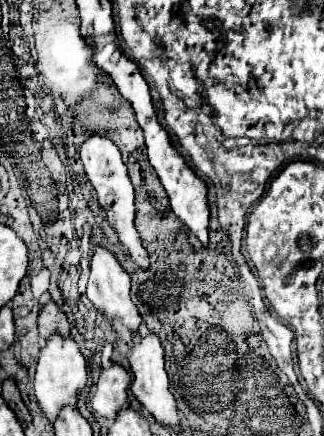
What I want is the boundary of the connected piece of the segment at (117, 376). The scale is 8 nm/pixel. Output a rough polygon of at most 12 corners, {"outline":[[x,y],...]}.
{"outline":[[112,364],[102,370],[92,410],[114,420],[128,402],[130,374]]}

